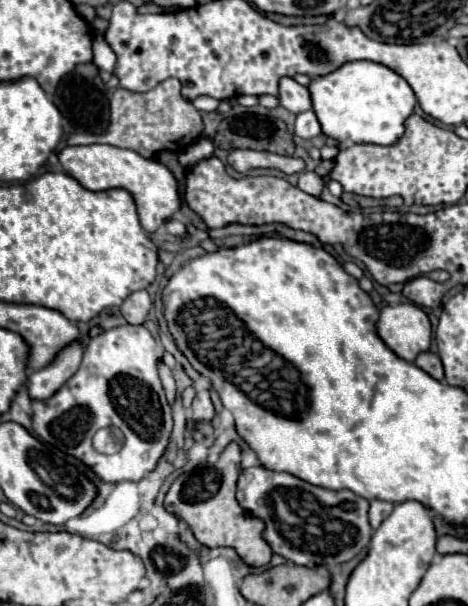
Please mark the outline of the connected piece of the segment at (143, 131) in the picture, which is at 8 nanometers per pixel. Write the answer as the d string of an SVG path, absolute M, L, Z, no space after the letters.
M167 79L147 93L131 93L115 89L109 101L109 127L101 135L71 135L69 145L109 143L115 147L131 149L147 159L153 159L161 151L185 151L205 131L201 113L181 97L181 81Z

